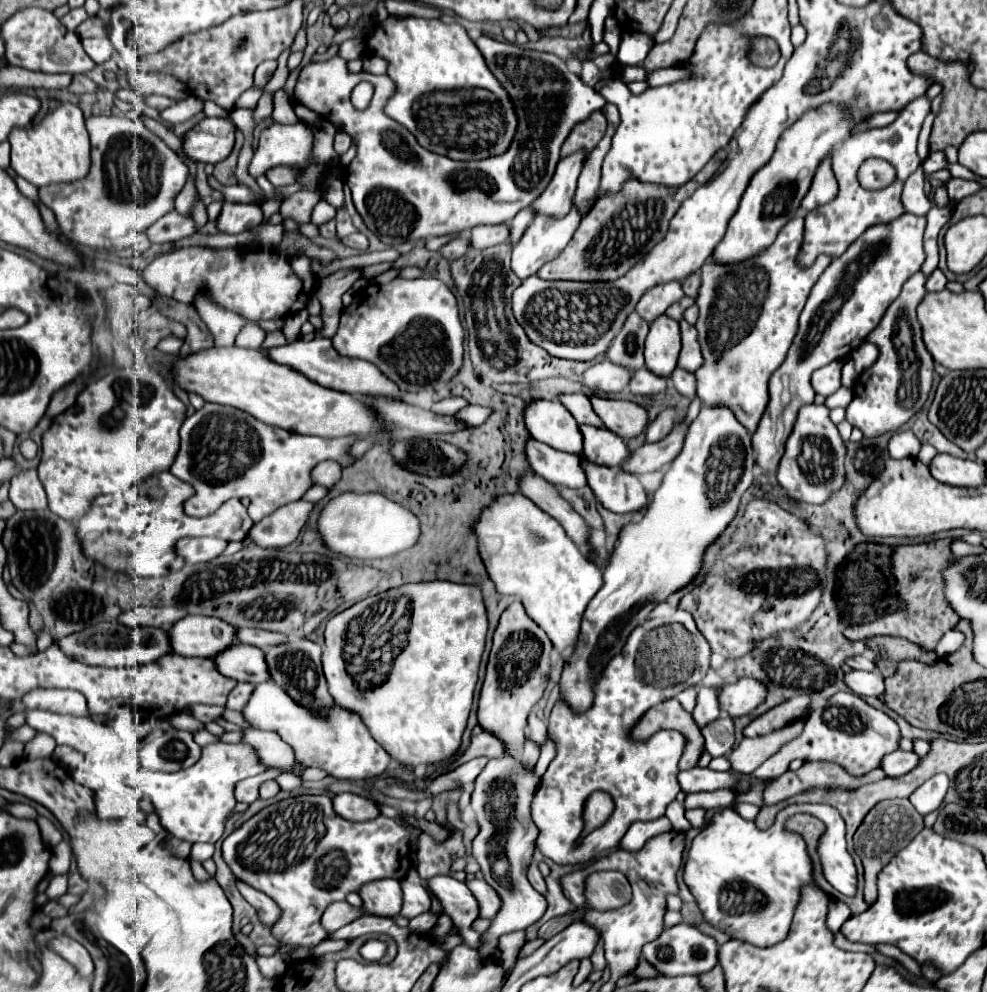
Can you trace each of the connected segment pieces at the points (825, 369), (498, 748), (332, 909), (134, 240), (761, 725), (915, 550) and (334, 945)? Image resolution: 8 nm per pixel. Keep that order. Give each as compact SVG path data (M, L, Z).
M834 360L828 366L822 366L812 374L812 388L816 394L830 396L840 388L842 364L844 364L844 360Z
M484 730L482 734L478 734L478 736L472 738L468 750L466 750L456 762L452 762L448 770L454 770L454 768L458 768L460 764L464 764L464 762L468 762L468 760L472 760L472 758L476 758L476 756L500 758L500 756L506 756L506 754L504 754L504 748L502 748L500 738L496 738L496 734L488 734L488 730Z
M346 900L344 902L334 902L330 904L324 914L322 914L322 926L328 930L328 932L336 932L338 928L346 926L348 922L360 918L364 914L364 908L362 906L352 906L348 904Z
M92 116L86 120L92 144L90 172L76 182L40 188L40 200L56 214L70 244L94 250L124 250L138 244L148 226L174 210L174 198L188 180L188 166L140 120Z
M794 696L794 698L786 700L784 704L772 708L770 712L766 712L764 716L756 718L752 724L748 724L744 730L744 736L762 736L762 734L774 732L774 730L790 724L792 720L796 720L808 704L810 704L808 696Z
M936 538L934 542L928 544L918 544L918 546L898 546L896 552L892 554L892 568L894 568L894 576L898 580L898 594L900 598L904 598L906 608L902 612L894 612L890 616L882 616L870 624L862 624L862 626L852 626L846 628L844 634L850 640L866 640L872 636L900 636L906 638L918 646L922 646L924 650L934 650L936 644L940 642L940 638L956 628L956 624L960 622L960 616L952 610L952 606L948 606L948 600L944 598L944 578L942 572L952 566L952 562L956 562L956 556L950 550L952 540L950 538Z
M339 939L339 940L327 940L314 947L312 953L314 956L324 955L326 953L335 953L340 950L346 949L349 945L348 940Z

